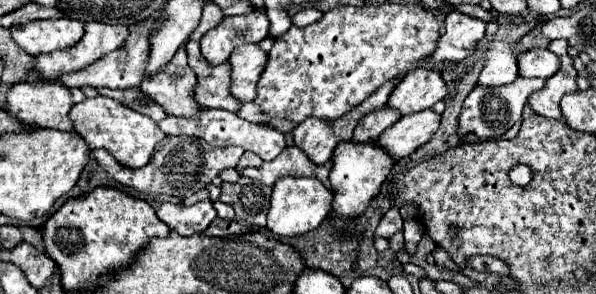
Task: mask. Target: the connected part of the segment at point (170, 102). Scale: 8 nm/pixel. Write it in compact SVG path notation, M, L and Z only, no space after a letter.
M180 45L176 55L158 73L146 73L140 89L156 101L168 115L192 115L198 113L200 105L192 101L192 85L196 77L186 61L186 45Z

